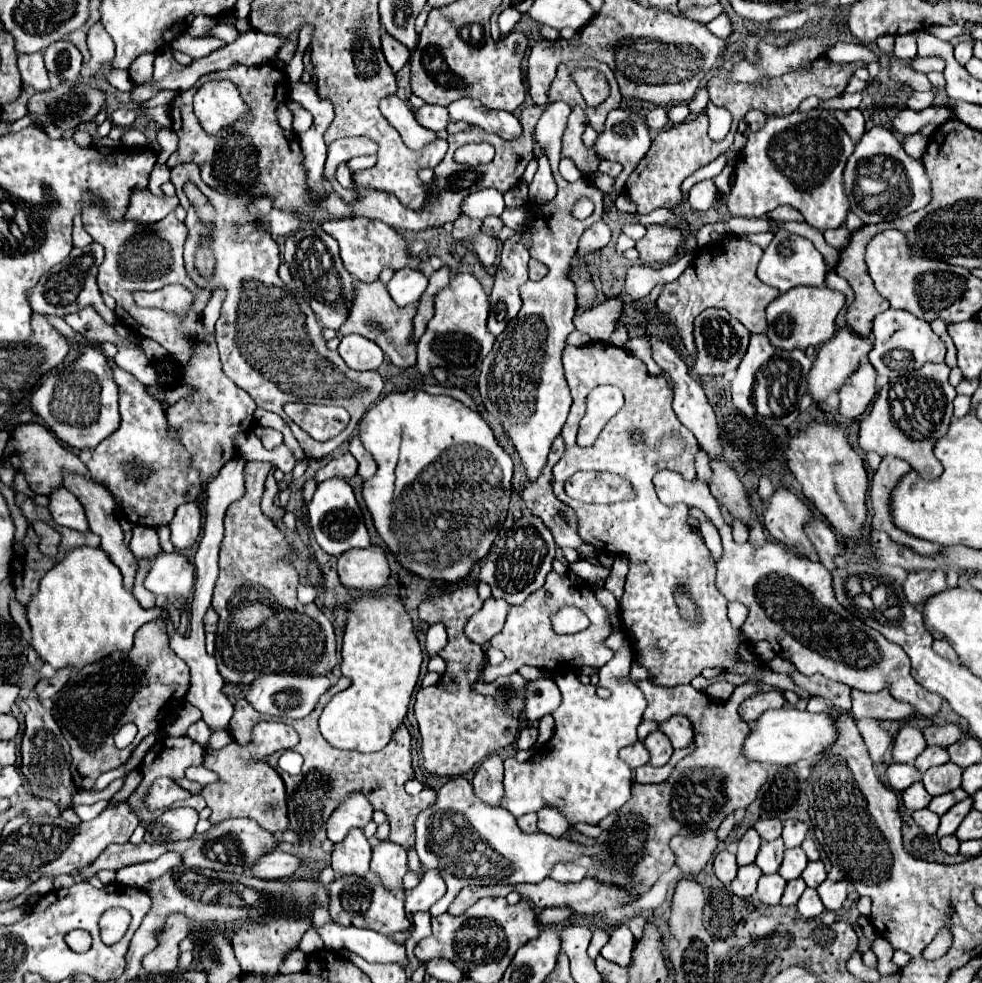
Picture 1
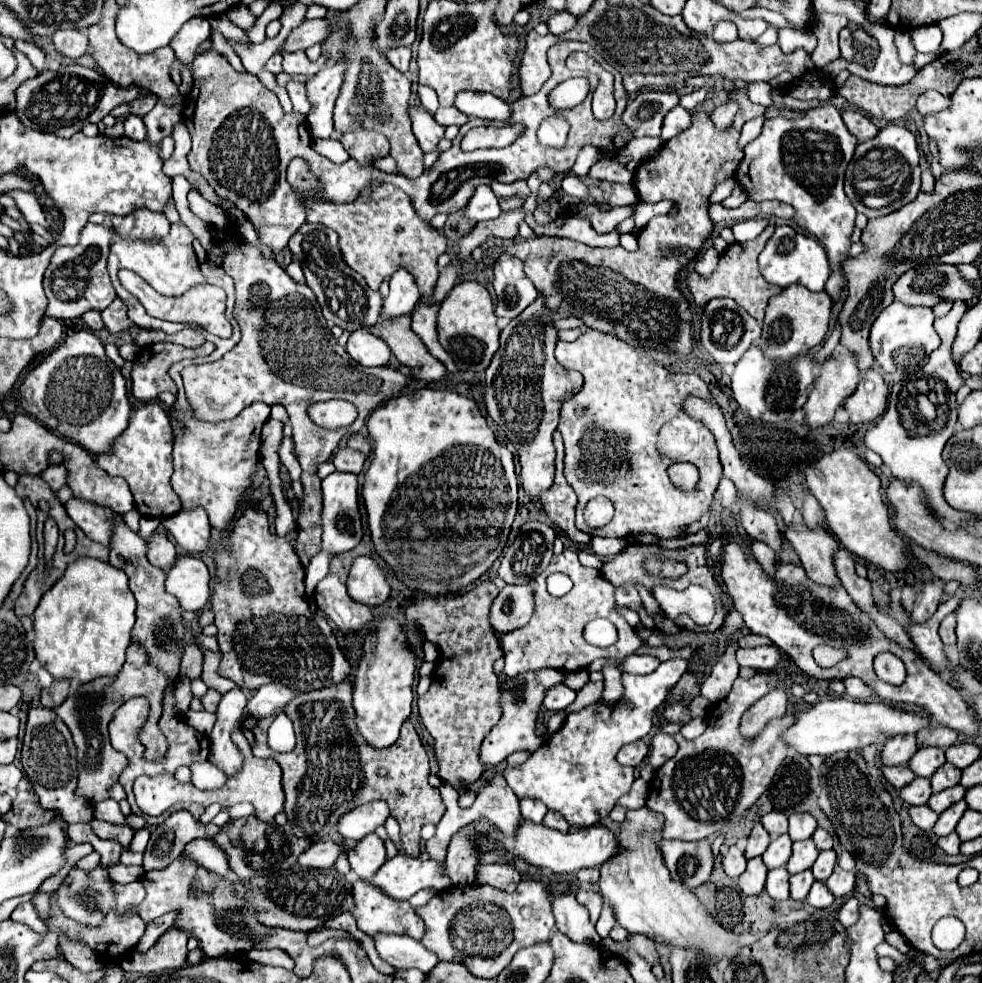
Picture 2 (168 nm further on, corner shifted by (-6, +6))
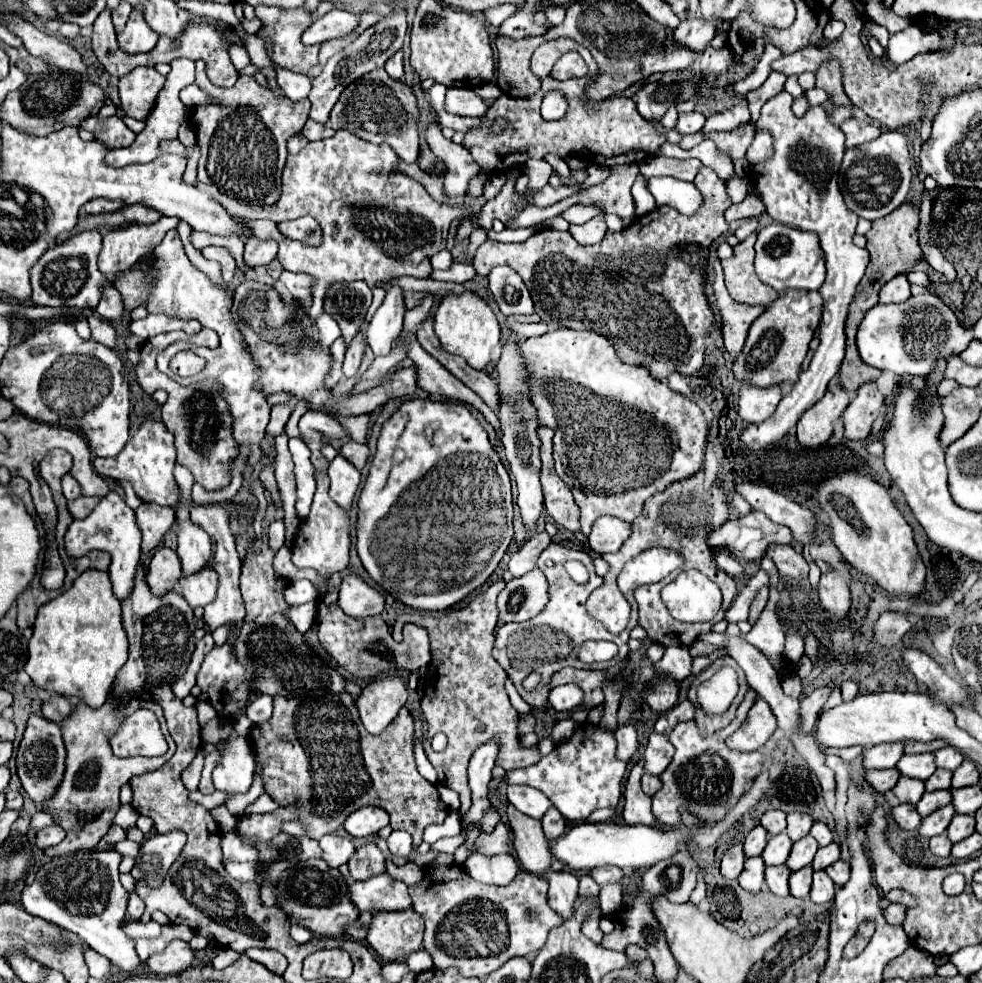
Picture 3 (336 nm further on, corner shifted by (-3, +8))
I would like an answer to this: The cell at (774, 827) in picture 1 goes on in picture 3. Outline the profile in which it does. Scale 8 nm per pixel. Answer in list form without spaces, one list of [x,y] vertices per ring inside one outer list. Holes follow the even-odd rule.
[[[766,811],[762,815],[760,825],[770,833],[770,835],[778,835],[786,829],[786,813],[782,811]]]

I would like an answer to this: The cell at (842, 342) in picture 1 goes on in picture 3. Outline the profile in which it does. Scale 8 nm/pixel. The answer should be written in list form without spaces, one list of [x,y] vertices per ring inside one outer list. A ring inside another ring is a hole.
[[[830,381],[830,389],[826,389],[822,401],[818,401],[814,409],[808,409],[802,421],[798,421],[798,443],[806,449],[824,445],[834,431],[834,421],[842,417],[848,403],[848,393],[838,389],[838,381]]]

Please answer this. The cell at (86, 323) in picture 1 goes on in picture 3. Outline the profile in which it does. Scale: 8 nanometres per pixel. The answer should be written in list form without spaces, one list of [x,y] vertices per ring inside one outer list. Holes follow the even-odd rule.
[[[88,315],[88,325],[90,325],[90,331],[92,331],[92,339],[94,341],[106,345],[108,349],[114,349],[116,331],[114,331],[114,327],[108,321],[104,321],[98,315]]]

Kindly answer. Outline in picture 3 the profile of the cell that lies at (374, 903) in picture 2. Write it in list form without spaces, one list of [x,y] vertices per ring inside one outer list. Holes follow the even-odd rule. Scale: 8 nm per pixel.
[[[406,909],[398,913],[374,913],[366,941],[382,961],[406,963],[410,953],[422,949],[422,935],[422,917],[414,909]]]

